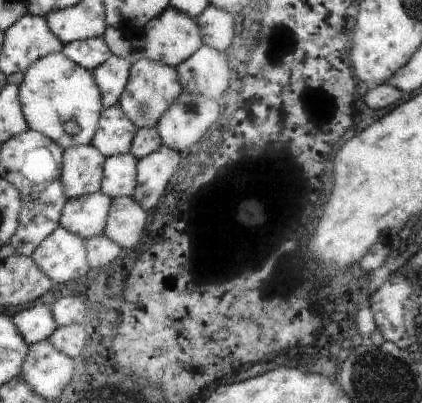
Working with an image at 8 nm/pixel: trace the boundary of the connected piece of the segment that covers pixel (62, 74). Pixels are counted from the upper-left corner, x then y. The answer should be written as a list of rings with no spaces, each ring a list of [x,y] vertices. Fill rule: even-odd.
[[[63,53],[48,54],[33,62],[30,69],[24,72],[20,100],[29,129],[52,138],[64,150],[91,144],[104,112],[101,91],[93,72],[78,66]]]

